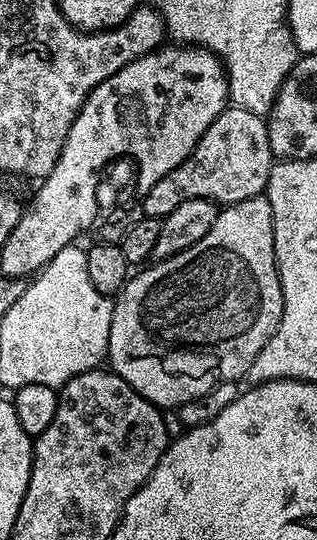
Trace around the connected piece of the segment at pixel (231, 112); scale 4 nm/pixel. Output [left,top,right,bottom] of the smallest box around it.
[143,106,273,217]

